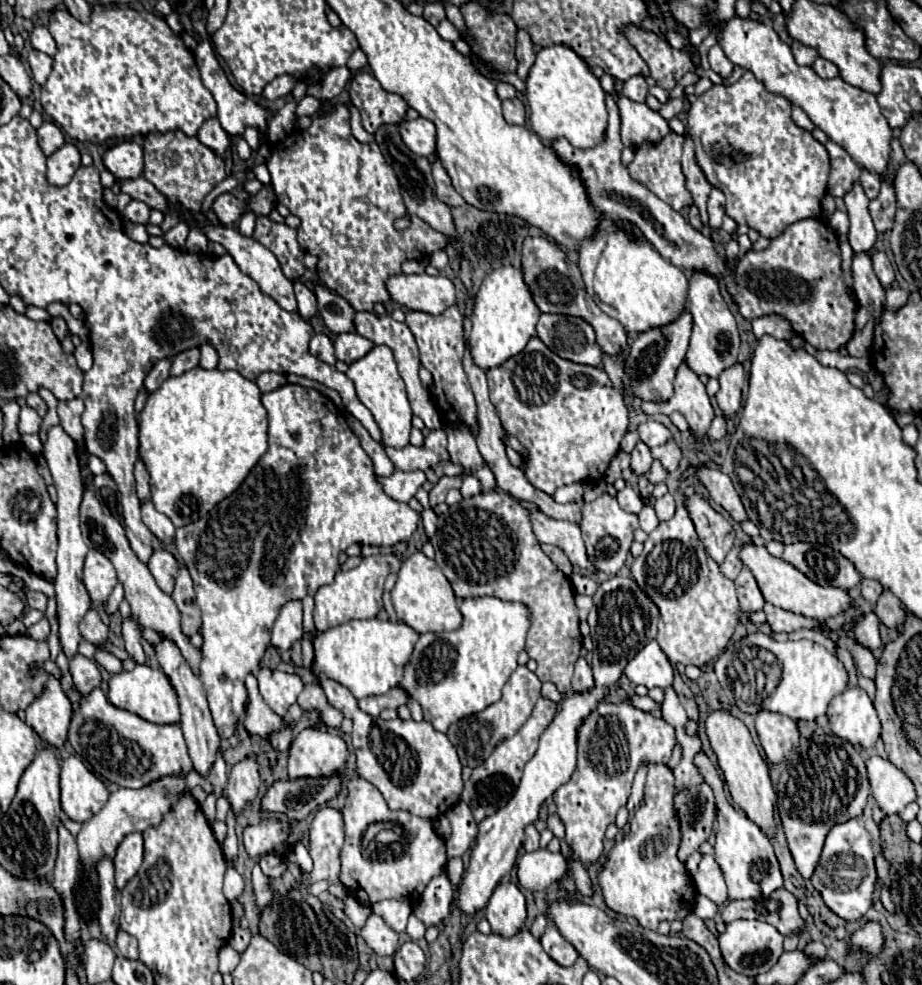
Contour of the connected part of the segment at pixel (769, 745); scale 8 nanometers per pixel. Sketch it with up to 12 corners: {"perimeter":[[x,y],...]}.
{"perimeter":[[759,711],[755,729],[773,765],[799,745],[797,723]]}

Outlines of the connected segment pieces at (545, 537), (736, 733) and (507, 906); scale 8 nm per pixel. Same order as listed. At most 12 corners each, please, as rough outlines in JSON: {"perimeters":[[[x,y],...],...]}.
{"perimeters":[[[531,509],[533,533],[559,547],[575,567],[597,573],[579,525]],[[743,721],[705,727],[733,801],[775,837],[777,795]],[[499,883],[483,913],[493,933],[525,927],[525,897]]]}

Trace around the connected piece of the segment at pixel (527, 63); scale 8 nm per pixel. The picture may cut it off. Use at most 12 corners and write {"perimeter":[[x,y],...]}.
{"perimeter":[[527,31],[517,33],[517,61],[515,73],[525,81],[535,63],[535,51]]}

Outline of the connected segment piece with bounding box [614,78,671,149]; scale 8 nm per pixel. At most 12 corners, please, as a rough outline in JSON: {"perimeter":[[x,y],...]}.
{"perimeter":[[614,78],[621,111],[621,141],[637,149],[659,143],[671,129],[645,103],[622,94]]}

